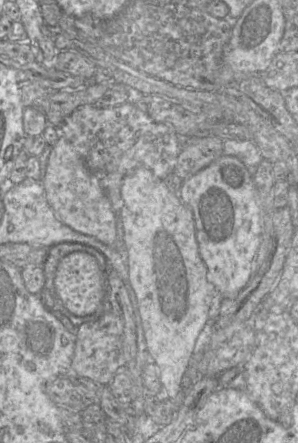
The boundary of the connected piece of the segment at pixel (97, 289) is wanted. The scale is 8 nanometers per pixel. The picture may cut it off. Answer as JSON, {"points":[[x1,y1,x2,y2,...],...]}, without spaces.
{"points":[[71,252,59,262,54,278,54,288,63,306,78,317,101,315,104,296,104,277,97,259,89,253]]}

